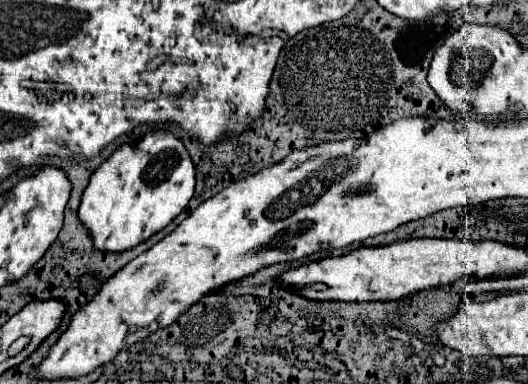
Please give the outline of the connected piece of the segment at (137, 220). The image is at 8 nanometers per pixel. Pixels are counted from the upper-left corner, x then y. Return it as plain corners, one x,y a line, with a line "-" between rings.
152,131
138,143
130,145
124,143
116,149
90,177
88,187
84,189
82,201
80,201
80,221
90,229
90,235
94,239
94,247
100,251
126,251
130,247
136,247
138,243
150,239
154,233
162,231
168,223
176,219
180,211
188,205
188,201
194,195
194,183
196,183
196,169
190,159
188,149
184,143
170,131

